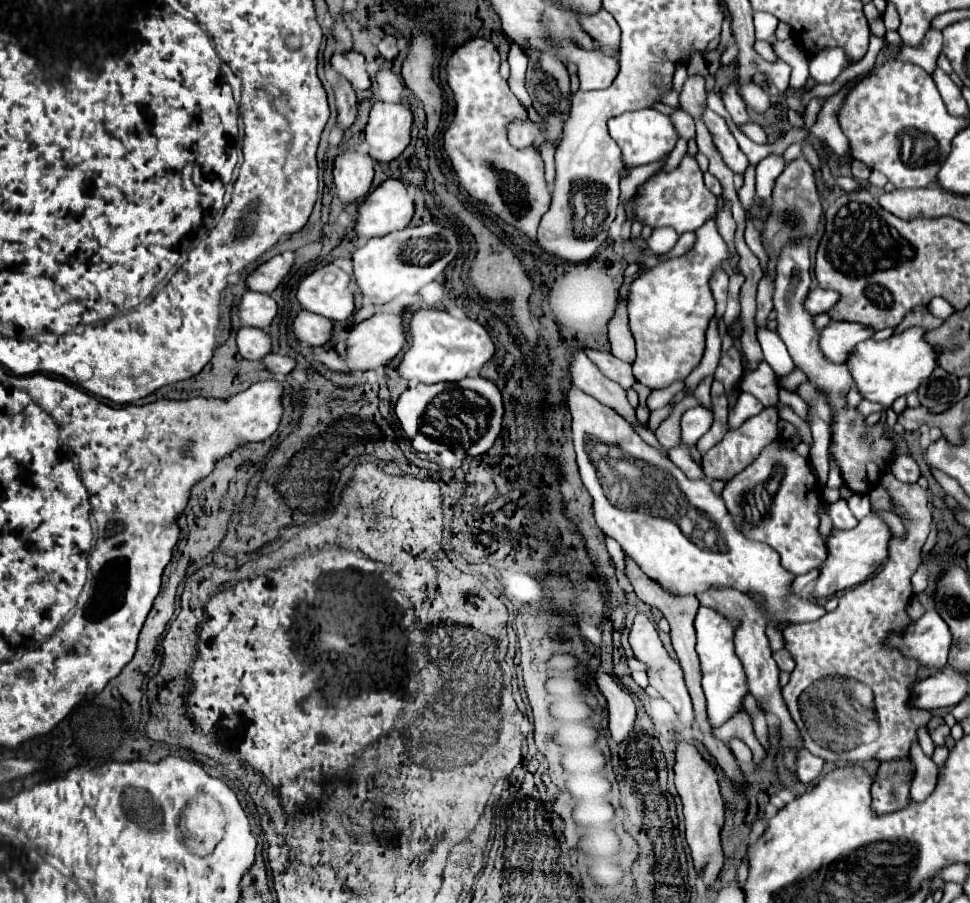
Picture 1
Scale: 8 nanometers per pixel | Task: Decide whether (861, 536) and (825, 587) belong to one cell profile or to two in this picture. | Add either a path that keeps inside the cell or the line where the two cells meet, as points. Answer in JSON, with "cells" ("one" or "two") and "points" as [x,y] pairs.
{"cells":"one","points":[[824,586]]}

